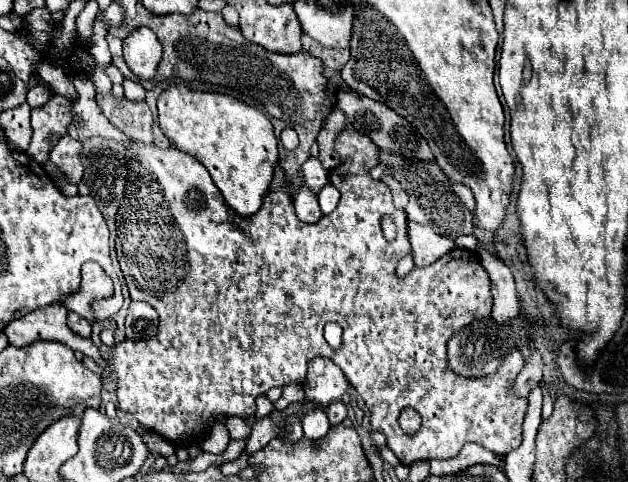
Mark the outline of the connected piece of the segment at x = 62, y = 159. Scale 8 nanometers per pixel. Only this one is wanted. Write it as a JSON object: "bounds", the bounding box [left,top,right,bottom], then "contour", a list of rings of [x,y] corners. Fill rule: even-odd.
{"bounds":[50,135,82,185],"contour":[[[68,135],[58,139],[50,151],[50,161],[64,173],[68,183],[78,185],[82,179],[82,161],[80,161],[80,143]]]}

